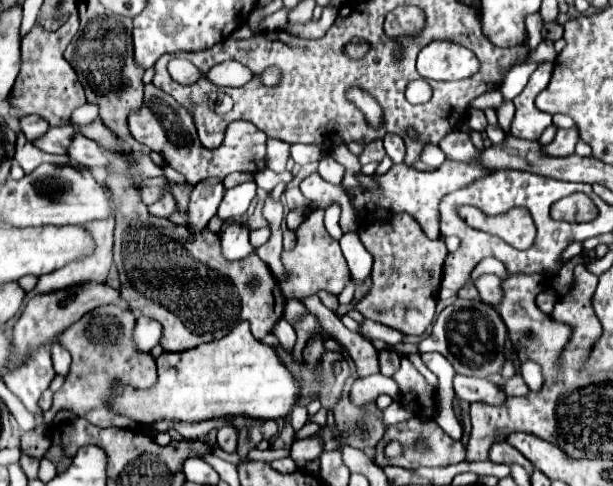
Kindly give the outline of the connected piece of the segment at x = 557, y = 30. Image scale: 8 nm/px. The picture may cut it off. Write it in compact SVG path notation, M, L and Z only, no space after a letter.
M557 23L545 24L542 29L543 39L550 39L551 41L557 41L563 37L563 26Z

